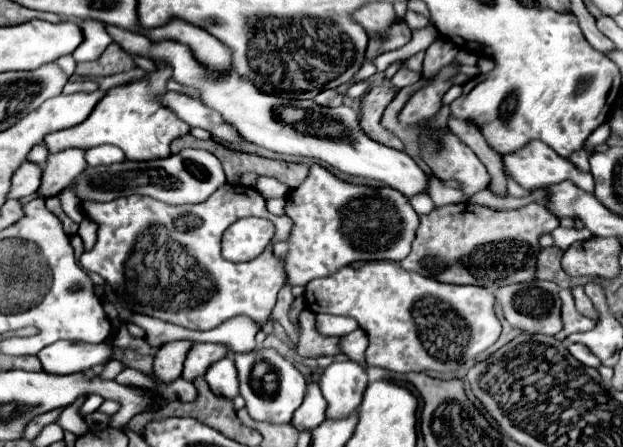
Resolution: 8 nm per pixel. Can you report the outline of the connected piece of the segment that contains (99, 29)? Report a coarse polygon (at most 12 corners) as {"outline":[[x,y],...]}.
{"outline":[[84,20],[84,42],[72,56],[76,62],[94,62],[112,39],[106,24]]}

